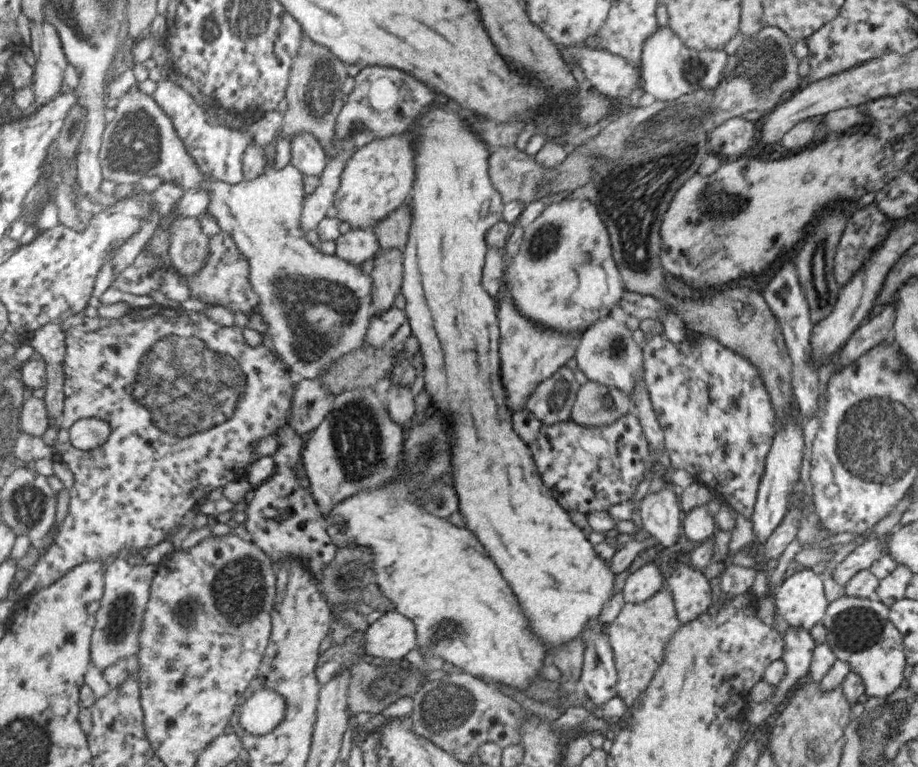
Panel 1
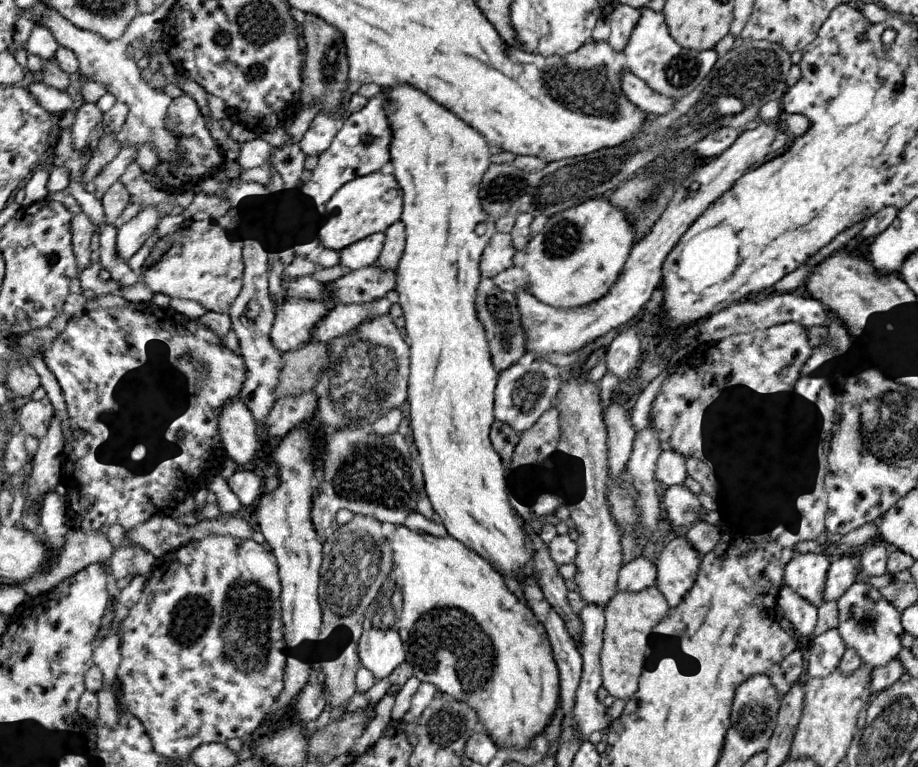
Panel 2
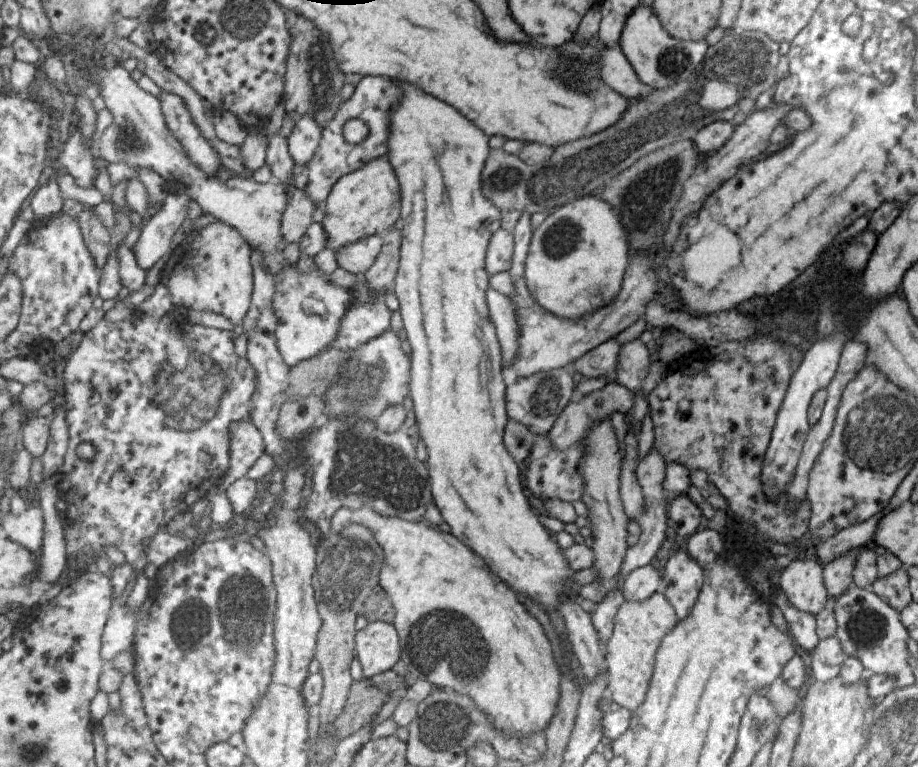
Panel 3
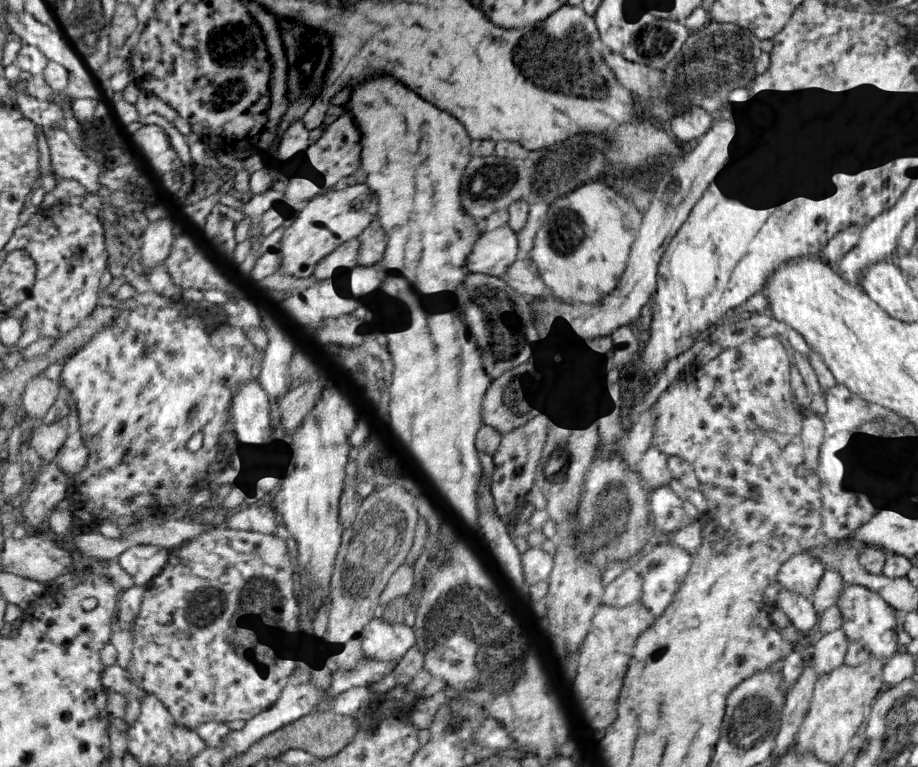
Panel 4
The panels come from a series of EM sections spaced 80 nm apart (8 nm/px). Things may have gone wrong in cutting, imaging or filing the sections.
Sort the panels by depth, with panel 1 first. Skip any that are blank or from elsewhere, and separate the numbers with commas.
1, 3, 2, 4

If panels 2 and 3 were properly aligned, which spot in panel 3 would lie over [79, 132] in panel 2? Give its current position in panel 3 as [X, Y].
[72, 142]

